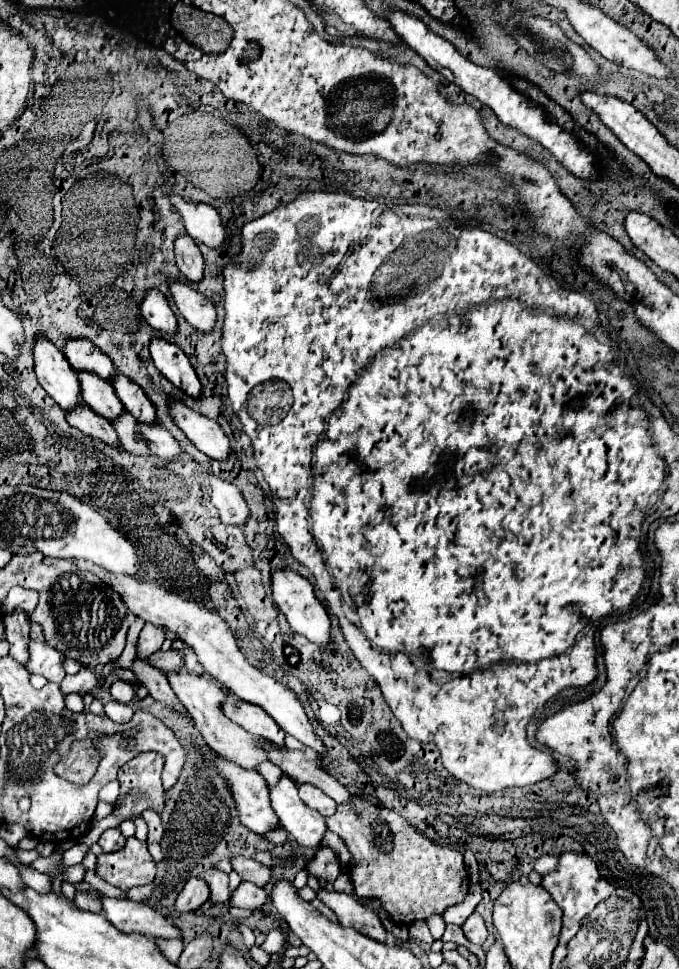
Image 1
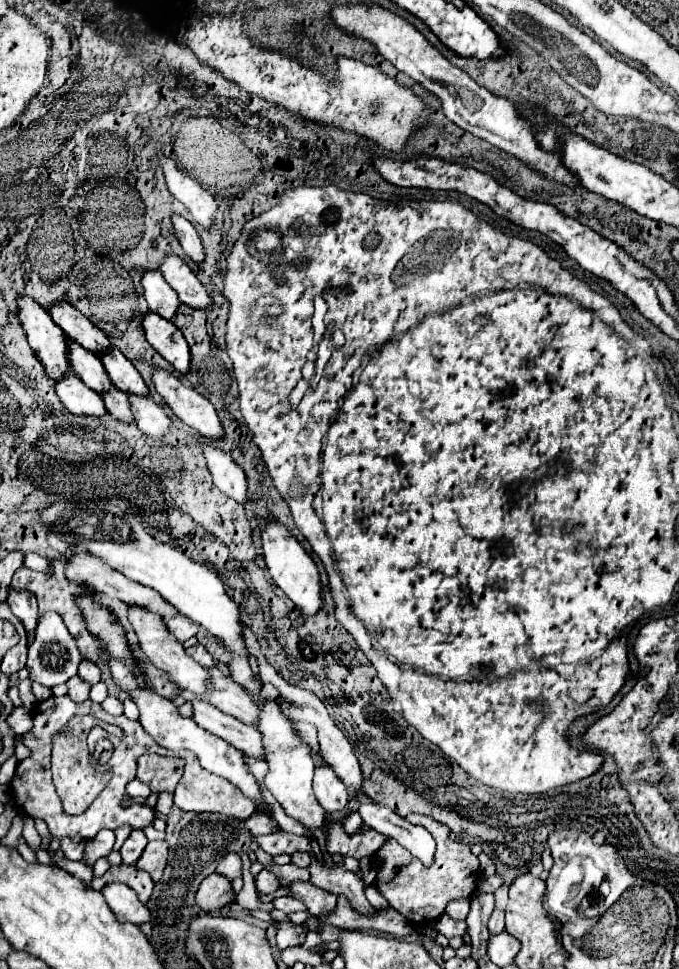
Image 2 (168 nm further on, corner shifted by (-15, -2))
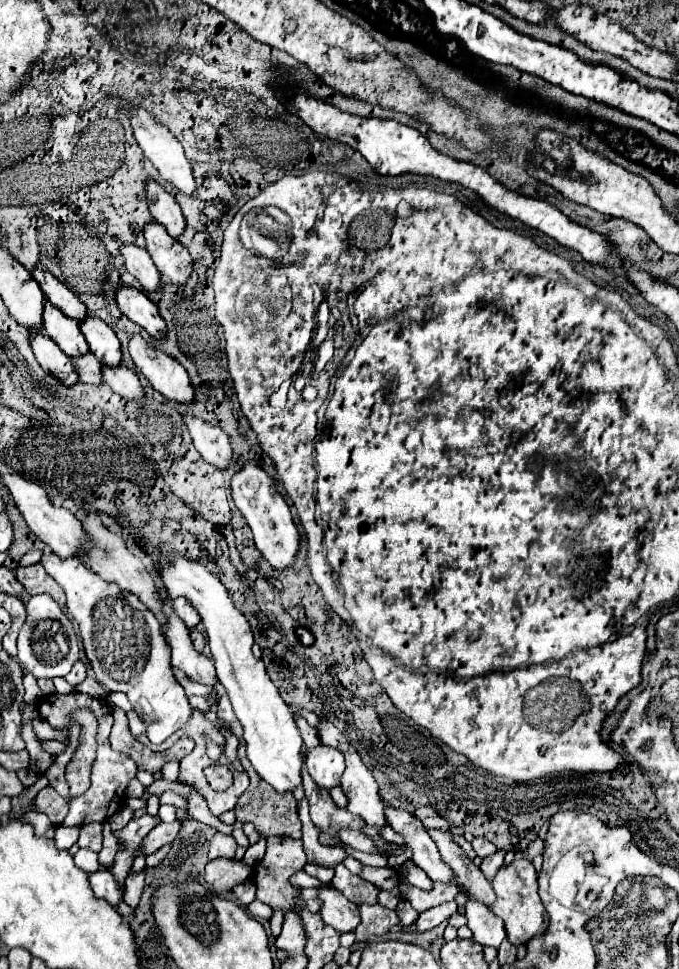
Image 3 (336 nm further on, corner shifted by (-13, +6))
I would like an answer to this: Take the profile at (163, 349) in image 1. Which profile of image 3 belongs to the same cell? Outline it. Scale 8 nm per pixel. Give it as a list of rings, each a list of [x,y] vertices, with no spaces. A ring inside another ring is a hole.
[[[121,287],[117,291],[117,303],[119,309],[137,325],[141,325],[153,339],[161,341],[167,335],[167,323],[165,319],[159,315],[159,309],[155,307],[155,303],[137,289],[131,287]]]

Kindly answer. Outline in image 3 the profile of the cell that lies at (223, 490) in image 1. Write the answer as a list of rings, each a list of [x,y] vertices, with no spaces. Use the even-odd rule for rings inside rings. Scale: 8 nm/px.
[[[185,417],[185,425],[187,425],[187,429],[193,437],[193,445],[201,453],[201,457],[207,463],[225,471],[233,459],[233,449],[231,449],[229,437],[219,427],[213,427],[213,425],[205,423],[203,419]]]

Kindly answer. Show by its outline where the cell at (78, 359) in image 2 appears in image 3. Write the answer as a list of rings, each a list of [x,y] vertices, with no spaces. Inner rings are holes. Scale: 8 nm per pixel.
[[[45,303],[45,331],[59,345],[59,349],[73,359],[91,353],[85,343],[85,337],[81,335],[79,323],[61,315],[61,311],[51,303]]]

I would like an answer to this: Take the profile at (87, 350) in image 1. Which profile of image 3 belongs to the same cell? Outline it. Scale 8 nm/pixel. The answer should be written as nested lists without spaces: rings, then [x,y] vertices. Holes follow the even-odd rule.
[[[35,271],[33,277],[37,279],[37,283],[39,283],[39,287],[49,303],[53,303],[69,319],[85,321],[85,317],[89,313],[87,307],[63,283],[59,283],[49,271]]]

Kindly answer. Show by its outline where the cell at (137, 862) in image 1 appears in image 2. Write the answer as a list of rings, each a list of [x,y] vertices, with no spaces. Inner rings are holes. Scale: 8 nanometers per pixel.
[[[151,841],[135,867],[147,871],[153,877],[153,881],[159,881],[165,865],[167,865],[167,841]]]

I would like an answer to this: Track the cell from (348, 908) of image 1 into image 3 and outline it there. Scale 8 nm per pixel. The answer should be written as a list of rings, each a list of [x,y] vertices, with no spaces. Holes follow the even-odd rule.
[[[307,801],[299,803],[299,819],[303,823],[303,849],[307,853],[309,863],[321,865],[321,867],[335,867],[347,857],[347,853],[341,847],[325,847],[319,843],[319,839],[317,839],[319,829],[309,819]]]

